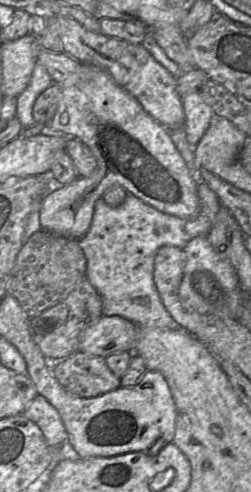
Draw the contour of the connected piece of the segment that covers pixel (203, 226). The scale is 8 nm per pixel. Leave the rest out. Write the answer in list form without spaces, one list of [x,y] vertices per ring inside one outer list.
[[[204,182],[198,183],[198,197],[199,210],[191,218],[181,218],[161,212],[130,193],[117,207],[108,205],[103,198],[98,199],[91,226],[78,242],[87,259],[86,277],[101,296],[103,316],[120,316],[132,321],[139,328],[181,329],[164,307],[157,291],[154,282],[154,261],[157,251],[162,246],[170,245],[183,249],[193,238],[208,234],[222,204],[217,194]]]

